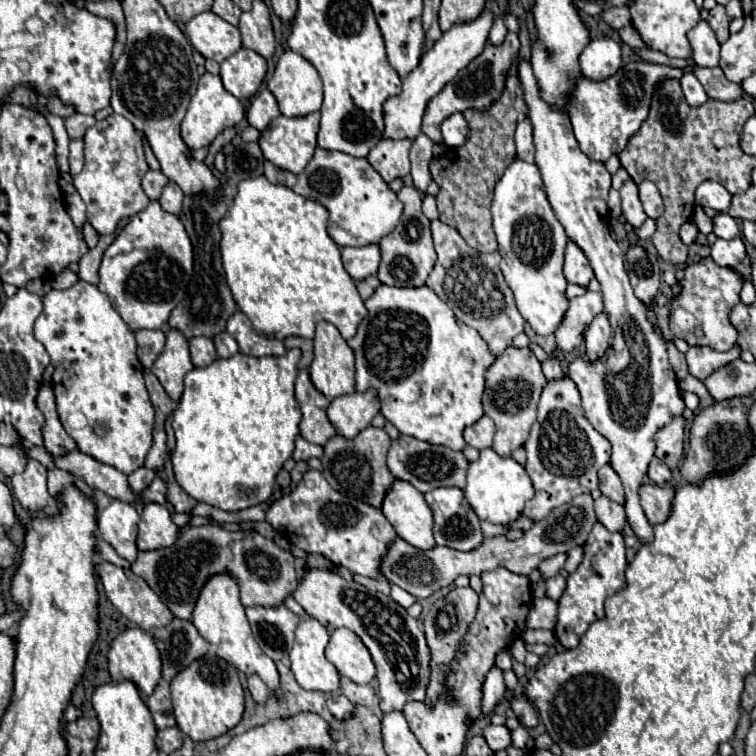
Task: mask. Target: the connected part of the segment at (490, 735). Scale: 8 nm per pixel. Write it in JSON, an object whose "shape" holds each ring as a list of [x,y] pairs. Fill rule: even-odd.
{"shape":[[[488,725],[484,729],[484,739],[488,743],[488,747],[492,751],[498,751],[498,749],[506,749],[510,745],[510,731],[502,725],[502,727],[496,727],[496,725]]]}

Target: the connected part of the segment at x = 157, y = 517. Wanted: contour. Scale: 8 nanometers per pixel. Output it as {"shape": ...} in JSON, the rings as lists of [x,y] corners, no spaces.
{"shape":[[[146,503],[138,523],[138,549],[162,549],[170,547],[178,537],[178,525],[172,521],[166,505]]]}

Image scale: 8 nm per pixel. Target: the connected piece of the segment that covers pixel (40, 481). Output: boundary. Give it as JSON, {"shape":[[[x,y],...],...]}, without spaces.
{"shape":[[[30,459],[22,473],[12,475],[14,495],[28,511],[42,511],[50,503],[50,493],[46,487],[46,467],[36,459]]]}

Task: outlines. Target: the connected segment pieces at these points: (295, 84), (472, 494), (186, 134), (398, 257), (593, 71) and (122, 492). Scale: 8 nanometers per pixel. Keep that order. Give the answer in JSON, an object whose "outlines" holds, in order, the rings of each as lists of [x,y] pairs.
{"outlines":[[[[286,51],[268,81],[268,89],[280,105],[280,113],[286,117],[306,117],[320,111],[322,105],[322,81],[310,61],[298,53]]],[[[484,449],[480,451],[480,459],[470,463],[468,485],[464,487],[464,499],[482,521],[510,525],[522,515],[526,501],[530,501],[532,497],[534,497],[532,481],[526,469],[518,465],[512,457],[500,457],[492,449]]],[[[204,73],[198,81],[198,89],[190,99],[186,117],[182,121],[182,139],[190,149],[200,149],[204,145],[210,145],[218,133],[222,133],[226,127],[234,127],[244,117],[244,105],[224,89],[222,79],[212,73]]],[[[404,185],[398,191],[398,197],[404,203],[404,213],[402,213],[396,229],[388,237],[384,237],[384,241],[380,241],[382,261],[380,261],[380,269],[378,269],[378,279],[384,285],[422,287],[436,263],[436,251],[432,245],[432,235],[430,235],[430,221],[422,213],[422,197],[420,197],[418,189]]],[[[592,39],[580,55],[582,75],[590,81],[606,81],[622,65],[620,45],[612,39]]],[[[70,451],[66,455],[52,457],[52,461],[58,469],[64,469],[64,471],[72,473],[74,477],[84,479],[94,489],[102,489],[108,497],[120,499],[126,503],[134,503],[134,493],[128,487],[126,475],[120,473],[118,469],[98,463],[96,459],[88,457],[82,451]]]]}

